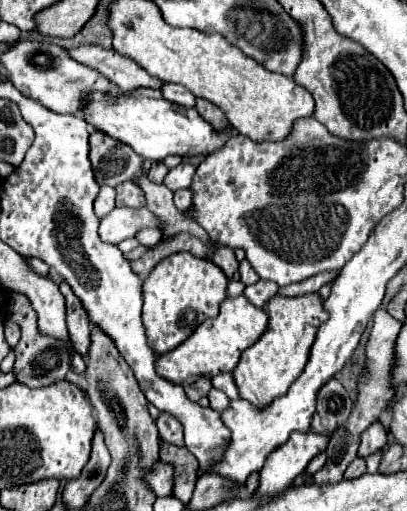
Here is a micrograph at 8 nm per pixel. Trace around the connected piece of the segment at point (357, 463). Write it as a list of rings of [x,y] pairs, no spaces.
[[[356,457],[356,459],[348,465],[348,469],[346,469],[346,473],[344,473],[344,479],[354,479],[354,477],[360,477],[360,475],[364,475],[364,473],[366,473],[366,463],[364,463],[362,457]]]

